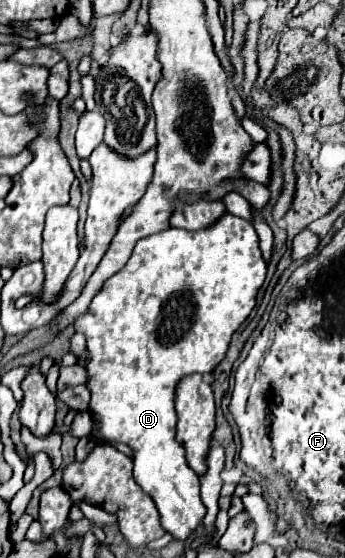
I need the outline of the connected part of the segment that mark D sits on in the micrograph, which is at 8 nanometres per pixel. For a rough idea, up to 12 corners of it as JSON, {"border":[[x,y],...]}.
{"border":[[252,223],[140,239],[74,323],[90,411],[186,541],[174,393],[220,365],[266,263]]}

